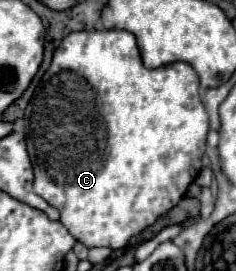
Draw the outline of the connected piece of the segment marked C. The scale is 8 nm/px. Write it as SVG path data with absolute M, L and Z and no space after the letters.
M90 30L90 32L72 32L68 34L58 50L54 52L52 64L46 70L42 78L42 92L48 100L48 106L26 106L24 118L28 122L26 130L26 144L28 154L34 166L34 192L42 196L50 206L54 206L60 212L60 222L70 230L70 234L82 242L84 246L108 246L112 250L124 248L132 236L140 234L144 228L152 226L162 214L166 214L170 208L174 208L182 196L186 194L190 182L198 176L202 168L202 156L206 150L206 134L208 134L208 114L200 100L200 84L194 68L186 62L174 62L156 70L148 70L142 60L136 46L136 38L126 30Z

